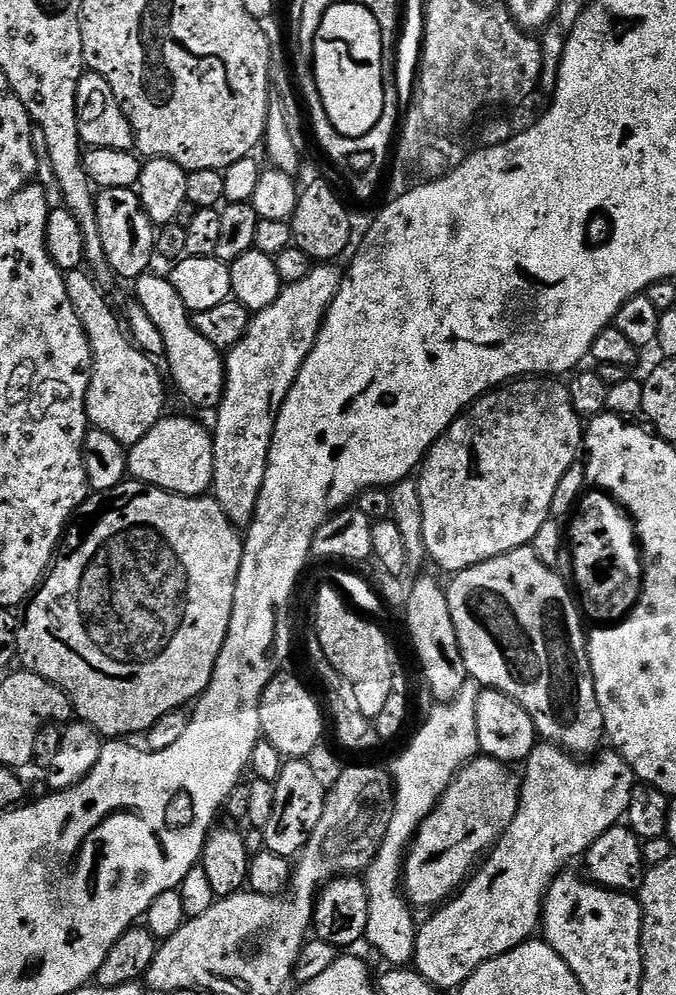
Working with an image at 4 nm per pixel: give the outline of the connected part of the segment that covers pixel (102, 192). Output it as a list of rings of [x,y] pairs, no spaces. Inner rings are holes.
[[[131,188],[99,189],[96,193],[96,217],[102,250],[106,250],[109,269],[128,282],[134,282],[145,275],[151,269],[148,267],[151,266],[152,255],[156,252],[157,229],[140,205],[139,195]]]

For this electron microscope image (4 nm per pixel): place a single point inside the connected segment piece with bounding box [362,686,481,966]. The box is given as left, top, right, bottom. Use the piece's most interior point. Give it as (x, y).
(448, 739)

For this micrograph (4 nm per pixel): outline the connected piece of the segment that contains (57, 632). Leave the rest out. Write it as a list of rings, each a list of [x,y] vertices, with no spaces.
[[[131,478],[114,486],[114,490],[89,495],[78,509],[74,528],[75,524],[77,536],[69,544],[67,541],[63,545],[40,587],[31,597],[24,620],[22,616],[22,623],[16,633],[18,660],[27,671],[59,686],[72,703],[73,713],[101,737],[132,738],[128,736],[136,736],[139,732],[147,733],[156,725],[158,718],[191,705],[208,689],[212,671],[218,662],[218,654],[228,637],[230,614],[234,610],[234,590],[238,582],[238,570],[242,566],[245,541],[241,533],[228,521],[220,503],[211,495],[179,496],[153,484],[143,484],[141,480]]]

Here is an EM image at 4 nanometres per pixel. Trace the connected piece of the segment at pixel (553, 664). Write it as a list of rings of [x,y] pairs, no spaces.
[[[531,546],[519,548],[518,550],[510,550],[498,558],[490,558],[478,566],[462,570],[451,577],[452,585],[449,583],[446,588],[448,605],[450,606],[450,618],[454,622],[454,630],[456,631],[458,646],[460,647],[460,653],[464,659],[466,670],[473,681],[477,680],[477,682],[475,681],[477,685],[504,692],[510,698],[517,700],[526,710],[526,714],[530,714],[537,733],[547,743],[554,744],[557,748],[562,748],[569,754],[584,754],[580,752],[592,752],[591,754],[596,754],[601,751],[602,745],[600,743],[605,743],[606,737],[604,734],[604,723],[602,722],[602,710],[598,706],[596,683],[592,677],[592,667],[588,661],[586,627],[584,628],[583,622],[580,621],[580,612],[576,609],[577,597],[574,595],[570,584],[570,589],[568,589],[567,582],[559,576],[560,574],[557,569],[538,562],[538,554],[534,554]]]

